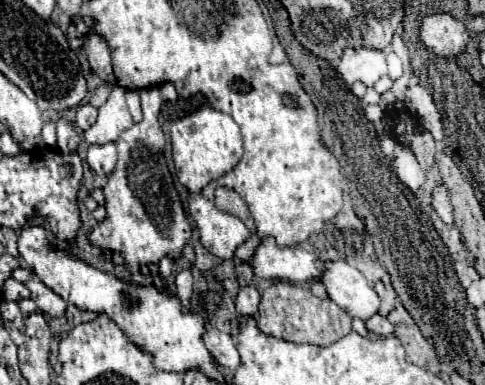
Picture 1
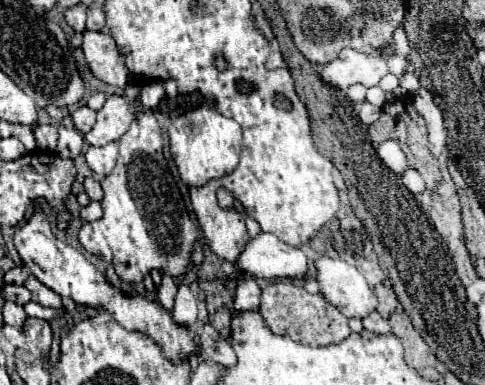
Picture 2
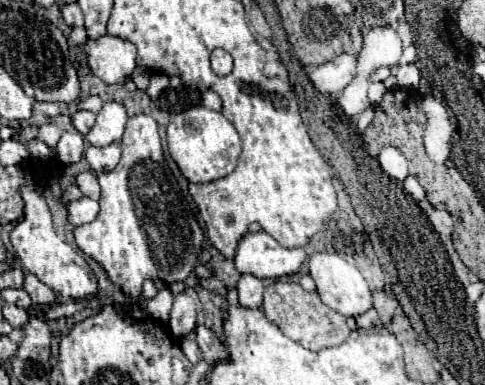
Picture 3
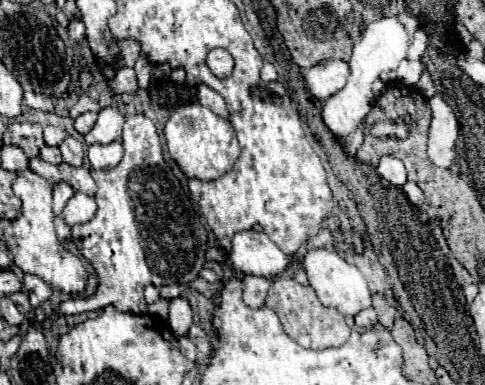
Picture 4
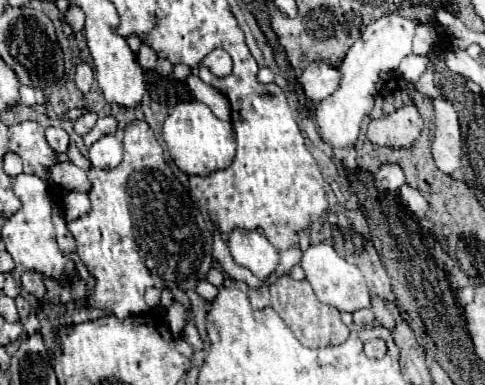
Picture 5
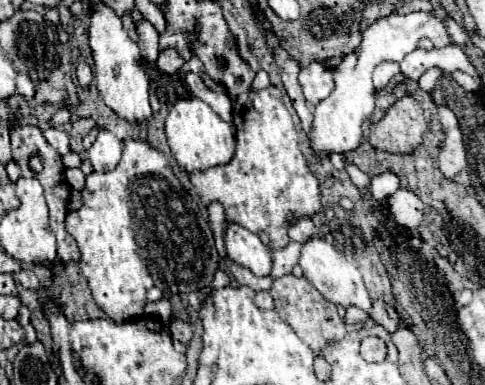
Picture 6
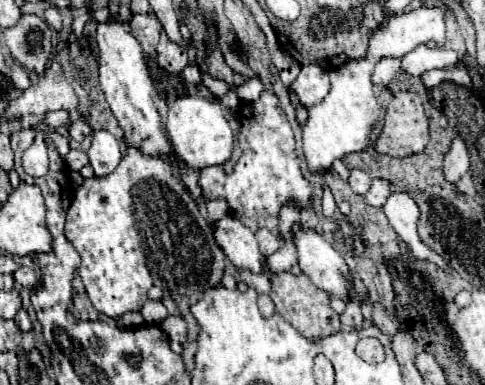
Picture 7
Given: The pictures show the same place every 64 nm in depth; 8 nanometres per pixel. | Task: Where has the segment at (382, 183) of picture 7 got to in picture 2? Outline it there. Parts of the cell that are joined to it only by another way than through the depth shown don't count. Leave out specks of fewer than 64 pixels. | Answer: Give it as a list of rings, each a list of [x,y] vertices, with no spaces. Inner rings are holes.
[[[386,140],[380,148],[378,148],[378,156],[384,162],[384,166],[388,170],[392,170],[394,174],[402,176],[408,170],[408,160],[406,154],[400,150],[400,146],[394,140]]]

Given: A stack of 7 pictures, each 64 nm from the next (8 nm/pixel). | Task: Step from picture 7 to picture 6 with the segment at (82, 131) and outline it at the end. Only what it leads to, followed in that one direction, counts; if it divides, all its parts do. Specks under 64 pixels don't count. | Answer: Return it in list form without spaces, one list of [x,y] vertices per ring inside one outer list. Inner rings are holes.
[[[80,118],[80,120],[76,120],[74,124],[72,124],[72,136],[74,138],[84,138],[92,128],[94,128],[96,124],[94,124],[94,120],[92,118]]]

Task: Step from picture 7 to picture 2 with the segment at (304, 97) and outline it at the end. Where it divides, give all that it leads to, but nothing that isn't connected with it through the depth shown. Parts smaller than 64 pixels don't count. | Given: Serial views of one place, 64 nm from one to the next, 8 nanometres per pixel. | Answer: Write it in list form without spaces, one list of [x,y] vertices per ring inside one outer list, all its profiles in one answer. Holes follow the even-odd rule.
[[[344,48],[336,60],[320,66],[318,74],[326,84],[346,92],[356,82],[366,88],[376,86],[388,74],[388,66],[374,54],[360,54],[352,48]]]

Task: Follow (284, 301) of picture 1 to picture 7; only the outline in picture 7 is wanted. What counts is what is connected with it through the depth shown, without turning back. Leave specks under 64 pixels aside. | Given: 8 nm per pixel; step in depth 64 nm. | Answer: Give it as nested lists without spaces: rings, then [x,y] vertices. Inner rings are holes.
[[[278,272],[278,274],[274,274],[270,298],[276,304],[276,312],[280,316],[284,316],[298,332],[302,332],[308,338],[320,338],[320,336],[328,336],[332,332],[342,330],[338,314],[330,308],[328,294],[324,290],[320,290],[304,274],[300,274],[300,276],[294,276],[290,272]]]

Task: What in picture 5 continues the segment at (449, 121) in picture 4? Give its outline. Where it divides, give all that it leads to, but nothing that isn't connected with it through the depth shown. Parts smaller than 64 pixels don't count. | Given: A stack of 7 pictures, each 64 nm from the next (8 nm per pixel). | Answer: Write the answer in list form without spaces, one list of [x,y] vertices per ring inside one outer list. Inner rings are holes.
[[[444,98],[434,100],[434,122],[436,122],[436,136],[432,142],[434,162],[444,174],[452,174],[462,166],[462,136],[458,116]]]

